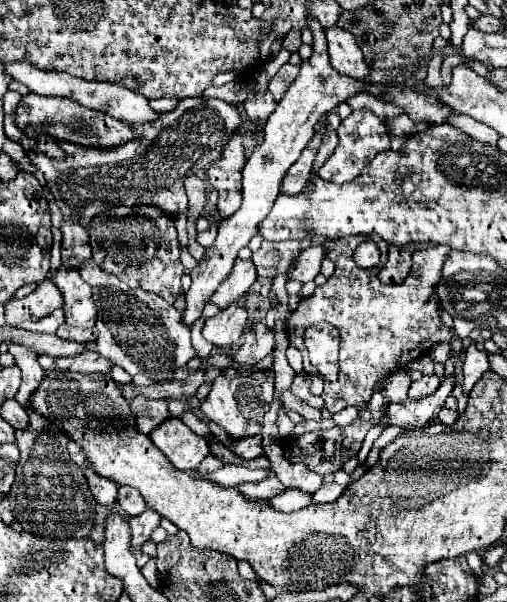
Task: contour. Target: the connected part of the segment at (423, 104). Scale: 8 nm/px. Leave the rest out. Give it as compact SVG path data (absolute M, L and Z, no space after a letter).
M309 19L307 29L313 33L313 45L311 45L313 55L309 59L301 61L301 67L299 67L301 71L299 71L297 79L289 85L287 93L277 103L275 111L269 115L269 119L265 123L263 143L255 147L255 151L251 153L251 157L245 163L241 209L225 221L225 227L221 227L221 231L217 231L217 239L215 239L213 247L207 249L205 257L191 271L193 283L187 291L187 301L185 301L185 311L183 311L185 327L193 327L193 323L201 317L203 307L209 303L209 297L217 291L217 287L233 271L233 263L237 259L239 249L243 249L251 241L251 237L257 233L257 223L261 223L261 219L265 219L265 215L269 215L269 207L273 207L273 199L277 199L277 195L279 195L279 183L285 177L285 171L299 159L301 151L307 147L307 143L311 141L311 137L315 133L317 121L325 113L335 109L349 95L353 95L357 91L369 91L375 97L383 97L385 101L391 101L391 103L403 107L413 121L431 121L435 125L447 121L447 119L441 119L441 103L433 105L433 95L427 95L425 91L417 91L411 87L405 87L405 89L381 87L381 85L375 85L369 81L357 81L357 79L351 79L347 75L333 71L333 67L329 63L327 39L325 39L321 23L317 23L317 19Z

